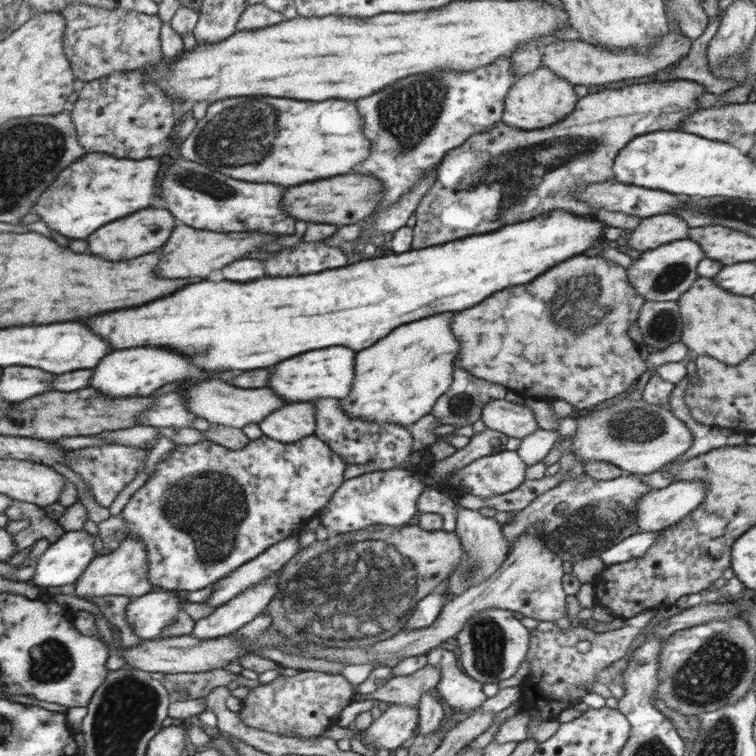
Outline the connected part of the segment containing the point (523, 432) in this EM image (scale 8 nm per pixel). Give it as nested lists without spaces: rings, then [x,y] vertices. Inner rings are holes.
[[[504,398],[486,402],[480,410],[480,419],[487,429],[509,438],[525,438],[539,429],[529,407],[510,403]]]

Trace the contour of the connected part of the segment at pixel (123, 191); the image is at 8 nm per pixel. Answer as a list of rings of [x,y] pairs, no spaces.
[[[102,152],[87,153],[59,174],[51,188],[40,196],[33,211],[41,215],[48,228],[77,240],[89,238],[101,226],[149,206],[155,194],[157,172],[159,160],[155,157],[131,160]]]

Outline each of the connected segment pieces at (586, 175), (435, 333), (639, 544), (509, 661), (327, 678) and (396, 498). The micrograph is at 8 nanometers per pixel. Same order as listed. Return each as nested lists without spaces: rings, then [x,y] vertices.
[[[687,80],[651,82],[619,90],[601,90],[577,100],[572,114],[552,127],[537,130],[515,129],[501,120],[487,131],[468,136],[459,146],[447,151],[436,165],[434,184],[414,210],[411,249],[448,243],[463,239],[469,234],[496,231],[503,224],[520,223],[555,209],[579,216],[594,214],[593,208],[576,198],[577,191],[589,184],[615,182],[612,164],[617,151],[623,150],[636,136],[680,128],[689,115],[699,110],[695,99],[703,93],[703,86]]]
[[[445,312],[403,324],[397,332],[389,332],[381,344],[357,352],[357,388],[353,388],[353,396],[340,399],[342,411],[364,421],[395,423],[406,428],[429,414],[437,398],[452,383],[453,356],[459,350],[459,342],[449,330],[451,318],[453,312]]]
[[[658,531],[633,534],[615,544],[615,547],[605,550],[598,558],[604,566],[628,562],[631,559],[644,556],[647,553],[647,548],[651,548],[653,545],[653,541],[657,541],[657,536]]]
[[[487,608],[473,613],[453,639],[460,650],[461,671],[481,684],[501,685],[517,672],[521,662],[527,660],[529,635],[511,611]]]
[[[286,672],[286,676],[248,690],[238,717],[245,726],[297,739],[317,738],[351,702],[353,688],[341,674],[325,672]]]
[[[405,468],[365,472],[344,480],[315,516],[330,535],[355,532],[372,525],[401,527],[415,516],[416,500],[424,487],[421,478]]]

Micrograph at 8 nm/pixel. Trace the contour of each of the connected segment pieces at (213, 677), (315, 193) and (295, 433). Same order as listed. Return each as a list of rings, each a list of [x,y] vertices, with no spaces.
[[[214,669],[208,673],[180,673],[167,674],[161,678],[167,688],[168,695],[174,701],[193,700],[203,698],[212,688],[225,686],[239,678],[238,674],[231,674],[227,670]]]
[[[349,174],[289,188],[289,192],[285,192],[285,208],[289,208],[289,216],[297,216],[299,220],[305,220],[308,224],[313,222],[340,227],[355,224],[372,215],[382,202],[382,197],[383,186],[375,175]]]
[[[287,404],[281,412],[271,412],[258,426],[267,438],[289,444],[311,435],[316,428],[315,420],[312,404]]]

